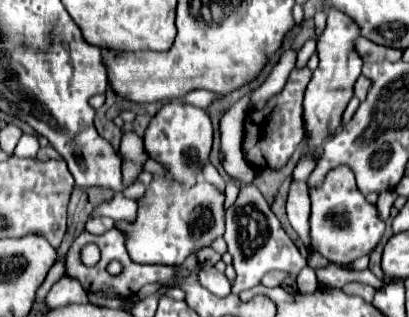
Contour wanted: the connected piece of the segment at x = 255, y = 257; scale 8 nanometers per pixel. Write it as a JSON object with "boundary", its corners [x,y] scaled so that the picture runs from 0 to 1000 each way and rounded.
{"boundary":[[[616,580],[587,593],[582,631],[572,637],[572,650],[553,662],[548,757],[557,770],[557,795],[567,801],[567,833],[577,852],[567,927],[587,927],[592,915],[621,909],[626,896],[636,896],[641,871],[655,852],[699,852],[729,864],[748,839],[743,808],[729,795],[724,770],[704,751],[704,738],[680,707],[680,688],[650,644],[645,618]]]}

